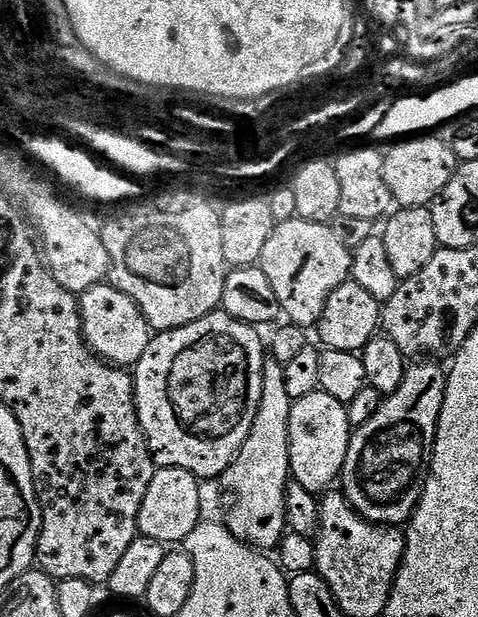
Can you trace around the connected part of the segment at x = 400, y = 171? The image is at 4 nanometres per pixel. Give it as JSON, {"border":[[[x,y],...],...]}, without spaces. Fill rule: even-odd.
{"border":[[[431,134],[404,138],[389,148],[392,149],[384,152],[386,186],[390,186],[393,201],[400,208],[429,207],[442,194],[446,182],[450,182],[458,167],[458,158],[450,150],[450,146]]]}

